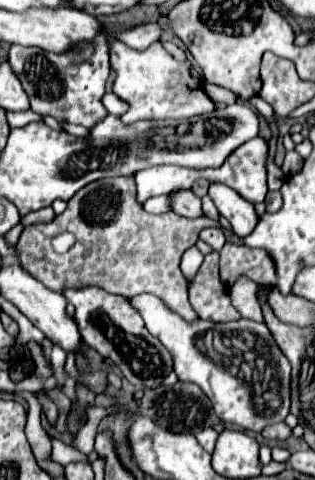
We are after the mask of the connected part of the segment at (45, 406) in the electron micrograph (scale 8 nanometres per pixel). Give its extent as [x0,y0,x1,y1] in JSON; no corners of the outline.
[40,396,58,426]

